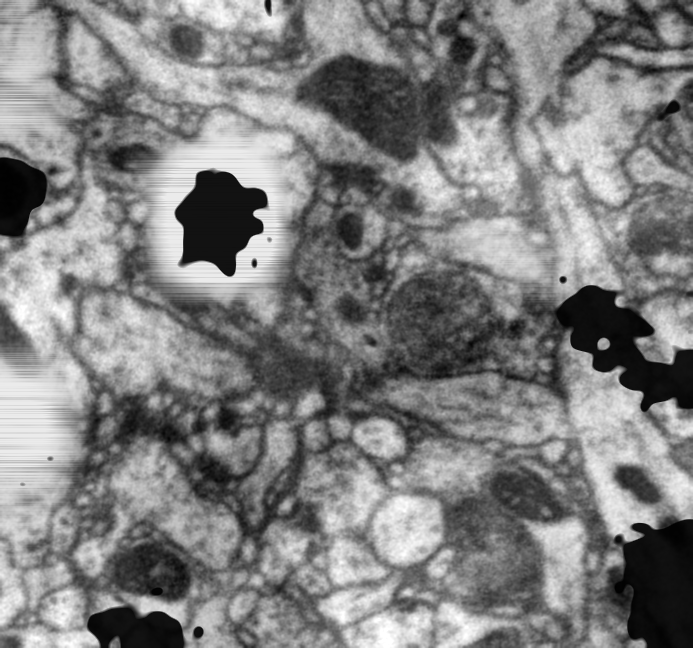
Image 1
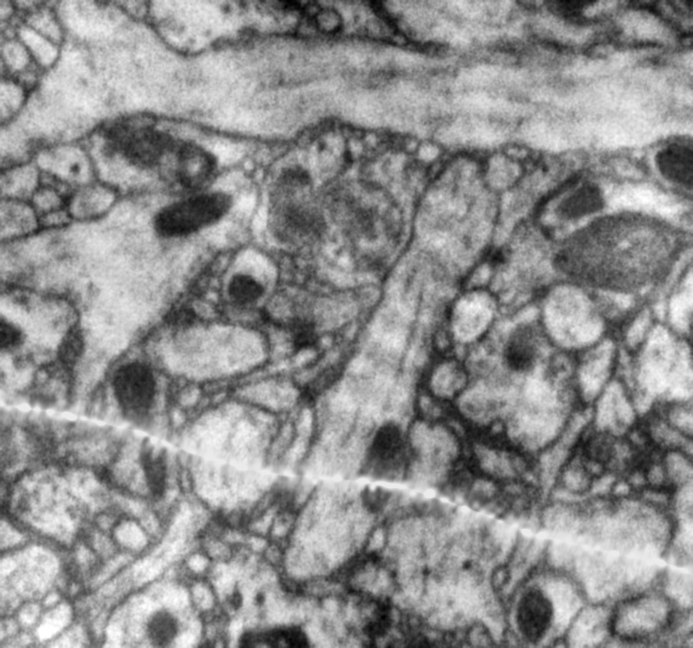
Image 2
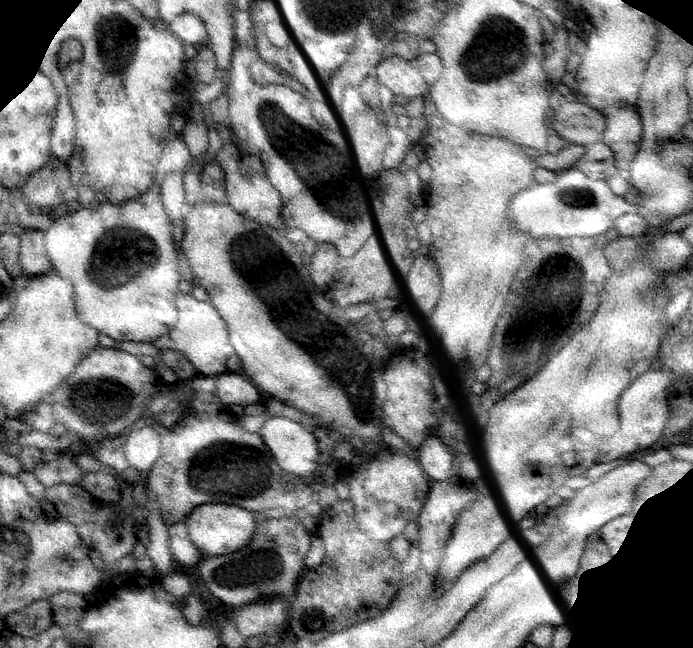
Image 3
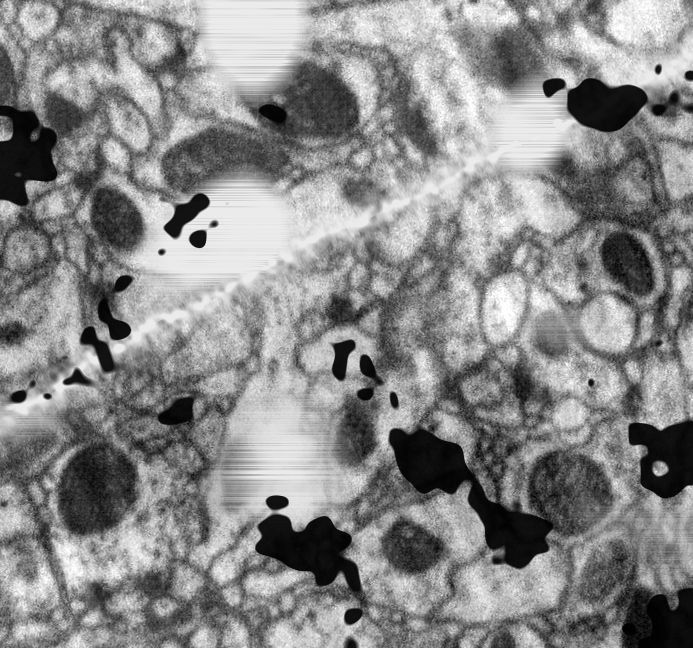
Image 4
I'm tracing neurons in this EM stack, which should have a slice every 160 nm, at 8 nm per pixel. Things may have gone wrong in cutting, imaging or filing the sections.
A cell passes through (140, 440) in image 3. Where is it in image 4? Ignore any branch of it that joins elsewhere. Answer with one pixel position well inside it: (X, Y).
(568, 413)

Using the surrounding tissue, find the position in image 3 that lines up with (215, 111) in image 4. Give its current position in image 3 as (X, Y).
(576, 367)

